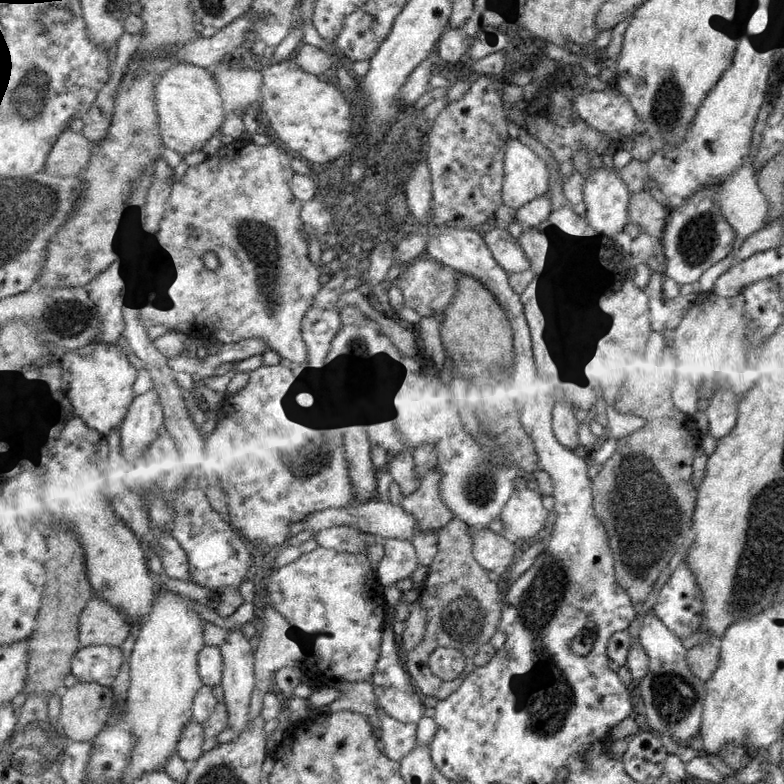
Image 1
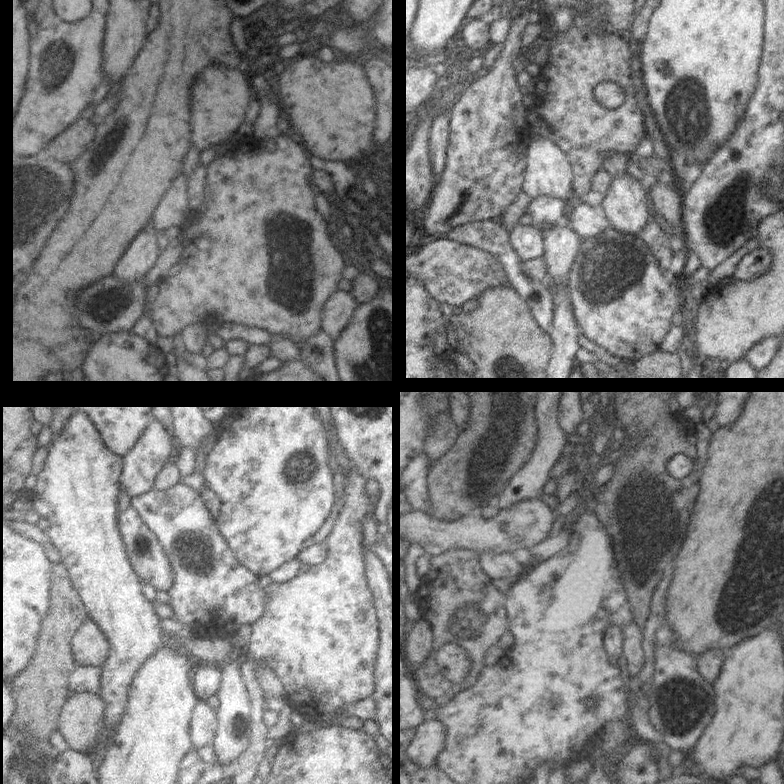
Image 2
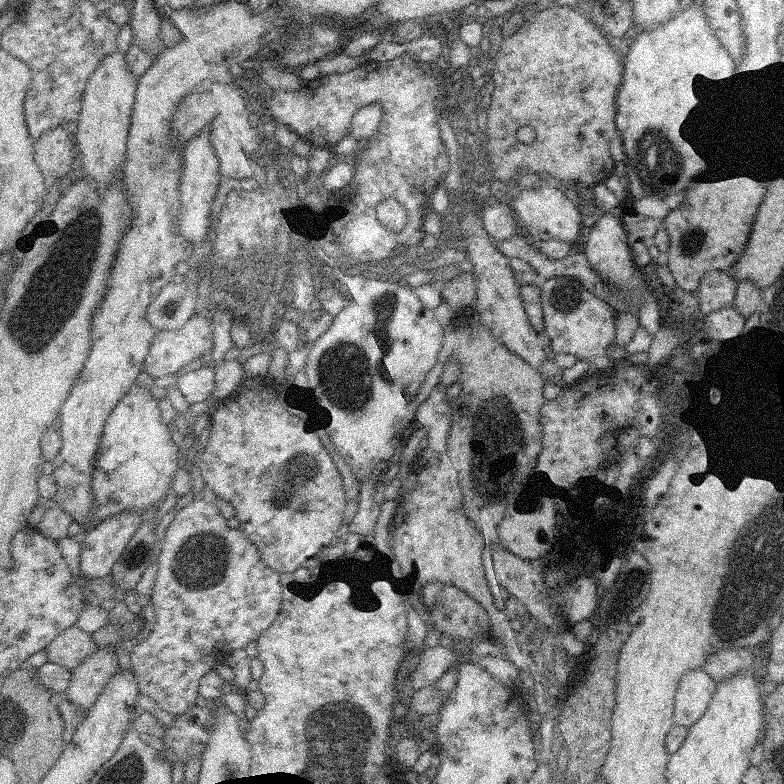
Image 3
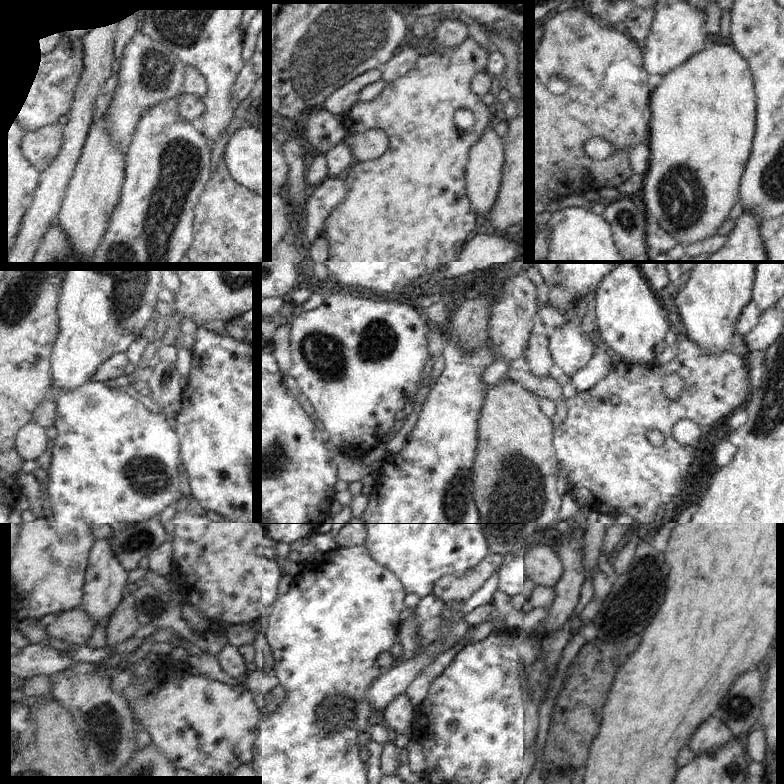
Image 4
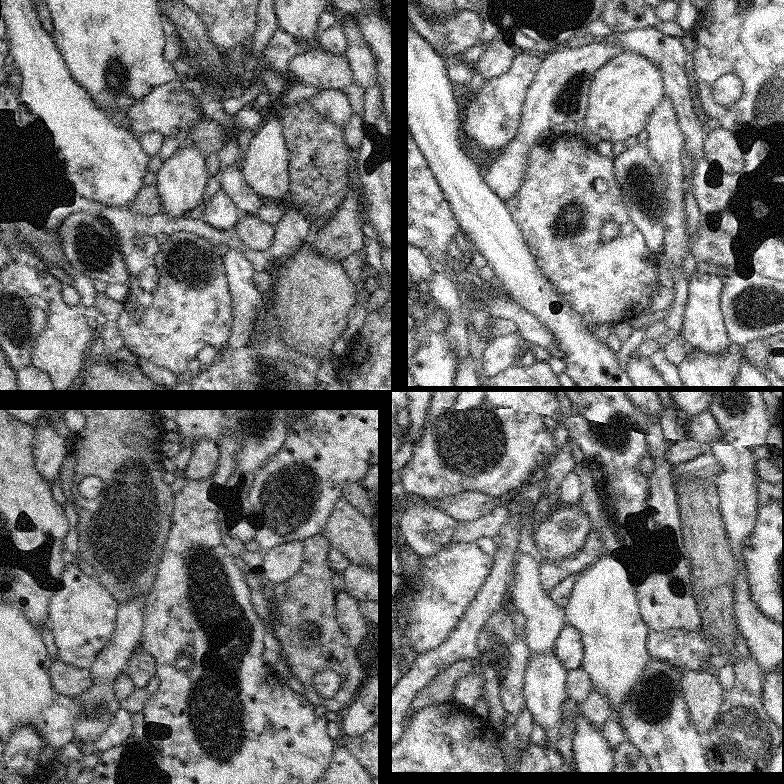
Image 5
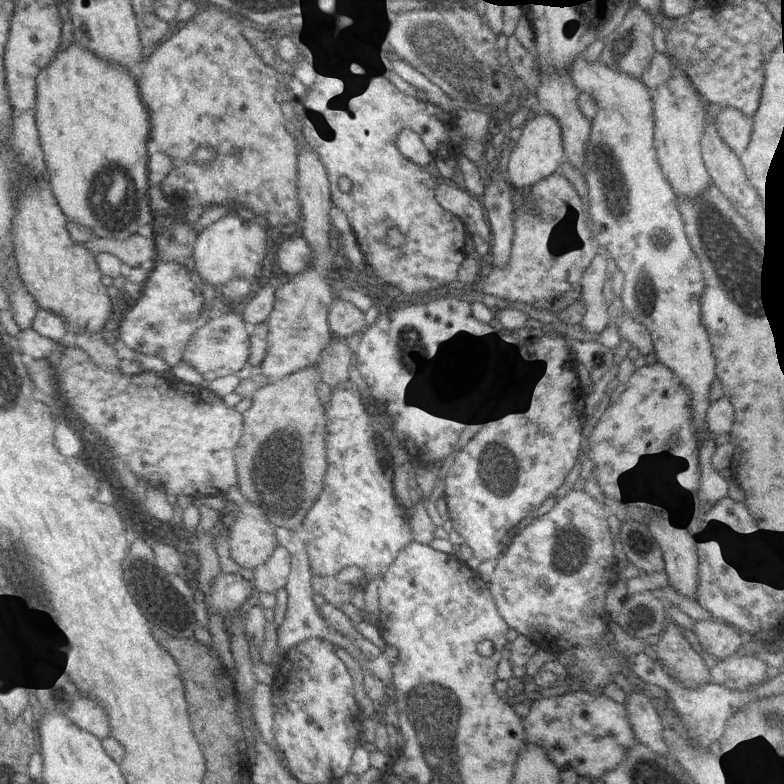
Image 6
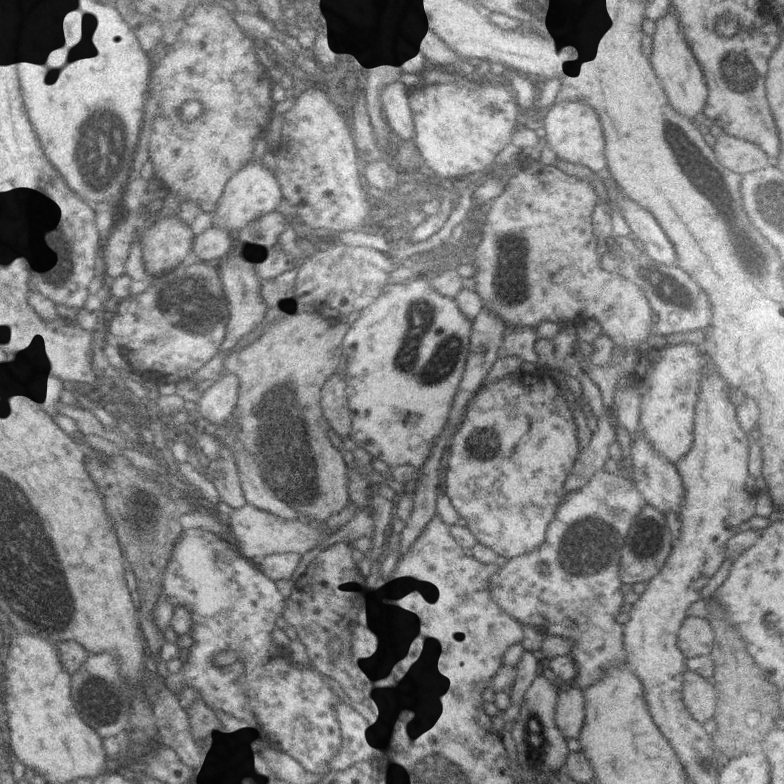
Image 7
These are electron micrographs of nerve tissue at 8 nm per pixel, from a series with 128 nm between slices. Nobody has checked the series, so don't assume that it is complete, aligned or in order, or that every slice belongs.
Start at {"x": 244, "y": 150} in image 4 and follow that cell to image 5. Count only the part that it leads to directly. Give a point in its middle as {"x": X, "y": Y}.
{"x": 622, "y": 92}

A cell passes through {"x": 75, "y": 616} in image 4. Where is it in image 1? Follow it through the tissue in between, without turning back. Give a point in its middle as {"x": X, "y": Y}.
{"x": 102, "y": 624}

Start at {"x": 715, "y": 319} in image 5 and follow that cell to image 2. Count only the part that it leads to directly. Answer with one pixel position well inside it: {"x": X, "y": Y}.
{"x": 142, "y": 257}

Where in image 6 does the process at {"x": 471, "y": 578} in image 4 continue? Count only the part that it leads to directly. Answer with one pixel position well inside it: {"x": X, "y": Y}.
{"x": 341, "y": 587}

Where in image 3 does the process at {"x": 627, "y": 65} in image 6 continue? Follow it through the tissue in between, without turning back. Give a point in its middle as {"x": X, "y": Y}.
{"x": 146, "y": 23}

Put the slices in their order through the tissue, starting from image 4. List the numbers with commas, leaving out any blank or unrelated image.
4, 6, 3, 7, 2, 1, 5

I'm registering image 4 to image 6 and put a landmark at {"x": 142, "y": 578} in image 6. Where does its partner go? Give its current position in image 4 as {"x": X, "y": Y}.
{"x": 640, "y": 587}

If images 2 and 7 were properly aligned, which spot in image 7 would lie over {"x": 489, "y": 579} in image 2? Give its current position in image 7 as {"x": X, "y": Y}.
{"x": 300, "y": 573}

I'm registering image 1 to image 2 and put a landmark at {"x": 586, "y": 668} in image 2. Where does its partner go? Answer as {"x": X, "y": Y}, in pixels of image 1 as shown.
{"x": 586, "y": 667}

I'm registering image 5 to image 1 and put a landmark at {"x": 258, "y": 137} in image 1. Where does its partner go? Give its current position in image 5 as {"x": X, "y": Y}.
{"x": 544, "y": 132}

